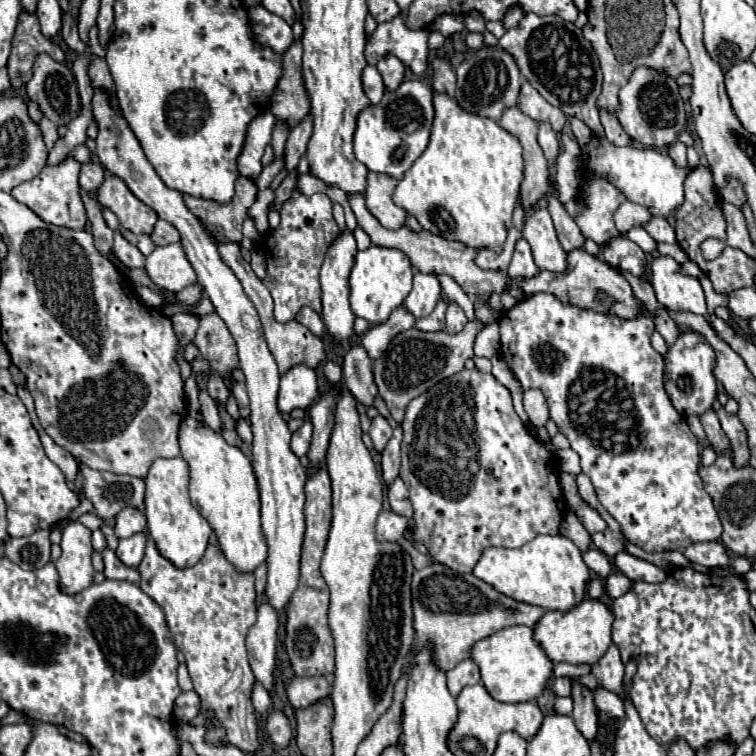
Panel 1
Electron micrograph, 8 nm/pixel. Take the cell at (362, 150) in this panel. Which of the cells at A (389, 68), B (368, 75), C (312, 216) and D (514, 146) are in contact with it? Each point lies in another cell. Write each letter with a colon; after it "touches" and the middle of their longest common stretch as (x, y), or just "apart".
A: touches (396, 87)
B: touches (379, 100)
C: apart
D: touches (428, 139)

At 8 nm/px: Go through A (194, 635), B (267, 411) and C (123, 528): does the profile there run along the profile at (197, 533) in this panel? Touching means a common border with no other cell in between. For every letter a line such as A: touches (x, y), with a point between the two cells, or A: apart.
A: touches (170, 561)
B: apart
C: touches (146, 519)

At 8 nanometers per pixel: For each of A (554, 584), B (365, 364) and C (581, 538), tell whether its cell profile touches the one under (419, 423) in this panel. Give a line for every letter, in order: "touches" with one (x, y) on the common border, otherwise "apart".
A: touches (510, 548)
B: apart
C: touches (560, 521)

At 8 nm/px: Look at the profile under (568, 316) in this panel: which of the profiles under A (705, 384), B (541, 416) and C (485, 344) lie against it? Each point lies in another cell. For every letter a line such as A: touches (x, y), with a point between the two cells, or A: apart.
A: touches (667, 392)
B: touches (544, 396)
C: touches (499, 336)

